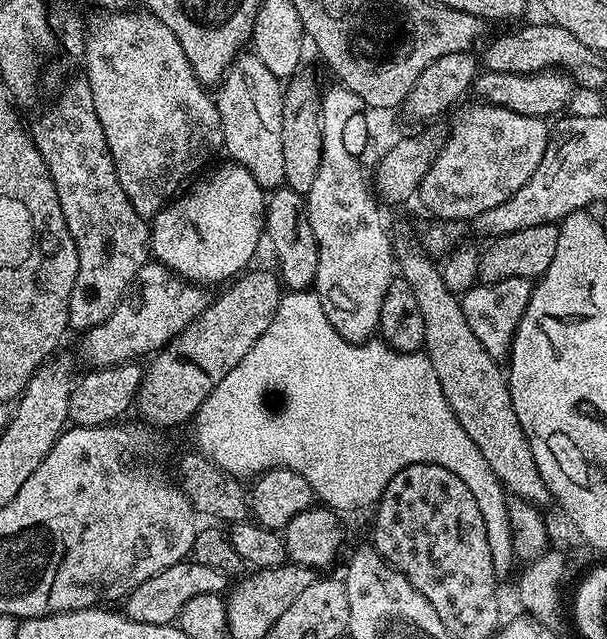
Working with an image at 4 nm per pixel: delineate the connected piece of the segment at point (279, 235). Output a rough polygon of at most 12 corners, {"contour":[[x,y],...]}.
{"contour":[[304,196],[267,199],[265,235],[289,291],[310,290],[318,247]]}

